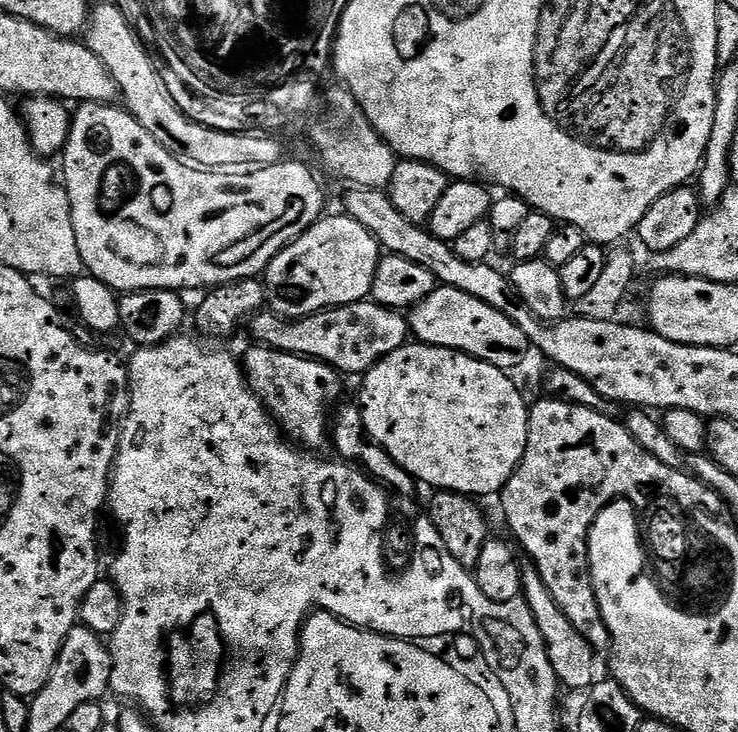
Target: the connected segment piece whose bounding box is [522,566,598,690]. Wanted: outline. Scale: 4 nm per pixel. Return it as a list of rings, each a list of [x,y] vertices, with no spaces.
[[[534,566],[523,569],[522,582],[524,583],[522,598],[530,606],[530,614],[534,614],[534,622],[538,622],[538,630],[542,630],[550,666],[554,666],[557,681],[563,687],[565,684],[568,688],[581,688],[581,690],[591,688],[598,676],[596,673],[597,649],[592,648],[590,642],[586,642],[586,638],[582,638],[582,634],[578,634],[578,630],[574,630],[570,618],[566,618],[566,614],[562,614],[558,602],[554,602],[554,594],[550,594],[546,582],[542,582],[542,578]]]

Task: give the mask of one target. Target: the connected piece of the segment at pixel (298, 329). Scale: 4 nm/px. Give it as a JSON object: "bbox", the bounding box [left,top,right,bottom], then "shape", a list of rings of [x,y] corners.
{"bbox":[251,299,410,374],"shape":[[[371,299],[326,308],[313,316],[300,320],[286,320],[271,310],[261,310],[251,317],[253,341],[289,352],[295,356],[307,356],[322,360],[341,374],[369,372],[386,354],[394,354],[410,340],[410,320],[403,311],[387,308]]]}

